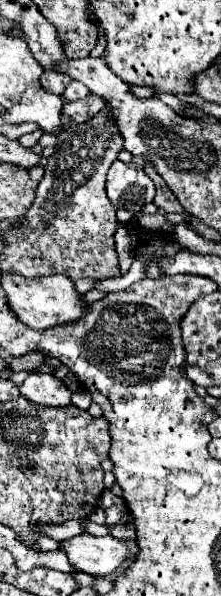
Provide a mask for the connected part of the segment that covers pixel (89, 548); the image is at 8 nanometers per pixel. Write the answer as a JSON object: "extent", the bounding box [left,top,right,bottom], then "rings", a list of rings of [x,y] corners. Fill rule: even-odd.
{"extent":[62,533,130,577],"rings":[[[82,533],[78,537],[62,541],[62,549],[66,551],[76,571],[86,571],[96,577],[114,573],[128,561],[130,555],[130,543],[112,535],[92,537],[88,533]]]}

